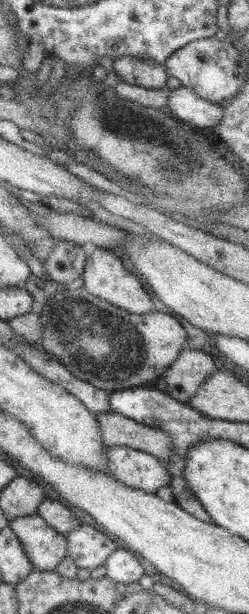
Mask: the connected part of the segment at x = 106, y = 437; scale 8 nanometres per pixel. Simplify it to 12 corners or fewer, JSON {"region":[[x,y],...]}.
{"region":[[100,412],[102,443],[128,446],[162,461],[172,441],[160,429]]}

